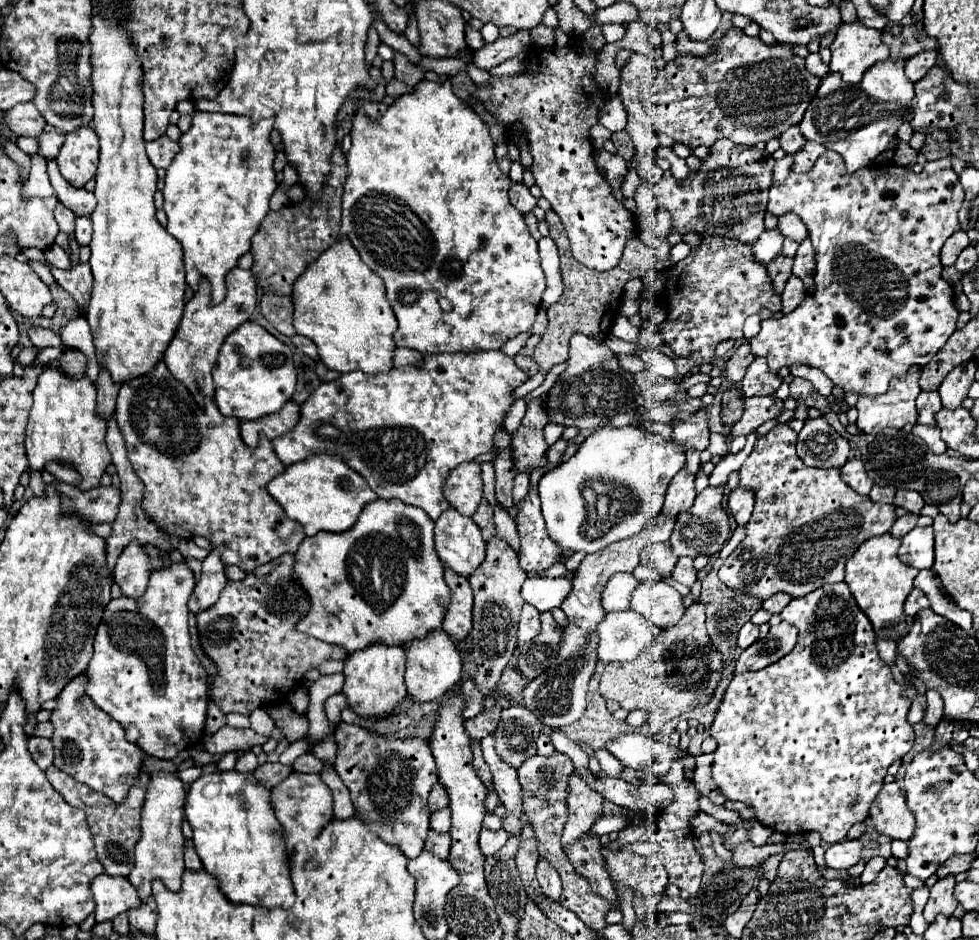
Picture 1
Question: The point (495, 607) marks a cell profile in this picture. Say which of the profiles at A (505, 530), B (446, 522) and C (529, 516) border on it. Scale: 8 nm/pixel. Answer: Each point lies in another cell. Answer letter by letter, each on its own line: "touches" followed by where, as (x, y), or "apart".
A: touches (507, 542)
B: touches (482, 561)
C: touches (519, 563)

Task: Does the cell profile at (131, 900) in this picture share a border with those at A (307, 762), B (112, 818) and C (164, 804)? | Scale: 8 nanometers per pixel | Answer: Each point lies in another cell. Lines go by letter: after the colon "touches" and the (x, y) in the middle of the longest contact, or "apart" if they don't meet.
A: apart
B: touches (116, 875)
C: touches (135, 889)

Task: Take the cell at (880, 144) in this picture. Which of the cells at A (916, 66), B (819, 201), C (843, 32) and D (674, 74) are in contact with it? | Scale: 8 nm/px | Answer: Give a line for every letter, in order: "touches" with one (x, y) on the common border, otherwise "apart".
A: touches (905, 72)
B: touches (845, 164)
C: touches (863, 74)
D: touches (810, 101)

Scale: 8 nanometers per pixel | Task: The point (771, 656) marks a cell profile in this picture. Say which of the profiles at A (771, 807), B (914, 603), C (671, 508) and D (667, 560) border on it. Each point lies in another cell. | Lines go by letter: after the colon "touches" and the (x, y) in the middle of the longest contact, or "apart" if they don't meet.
A: touches (780, 657)
B: apart
C: apart
D: apart

